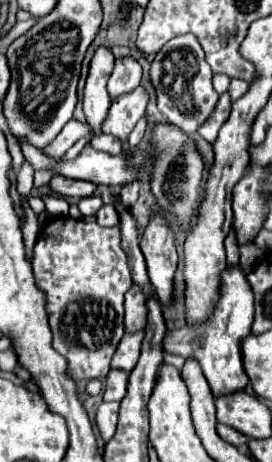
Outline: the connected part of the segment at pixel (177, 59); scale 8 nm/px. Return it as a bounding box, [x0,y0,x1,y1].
[151,35,219,133]

